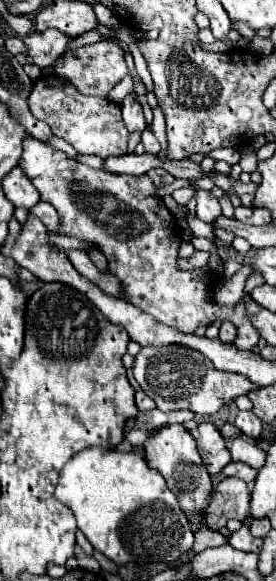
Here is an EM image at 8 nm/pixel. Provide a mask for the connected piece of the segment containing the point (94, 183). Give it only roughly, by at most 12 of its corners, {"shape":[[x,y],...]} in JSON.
{"shape":[[24,140],[22,170],[96,244],[130,304],[192,334],[232,322],[208,265],[176,268],[176,220],[152,180],[82,166]]}

